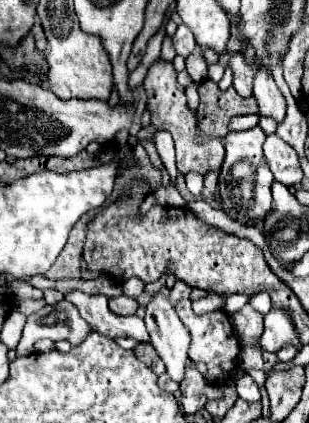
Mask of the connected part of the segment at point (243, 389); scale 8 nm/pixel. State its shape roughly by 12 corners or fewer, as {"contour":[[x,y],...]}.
{"contour":[[249,374],[239,376],[235,386],[243,400],[261,400],[259,388]]}

